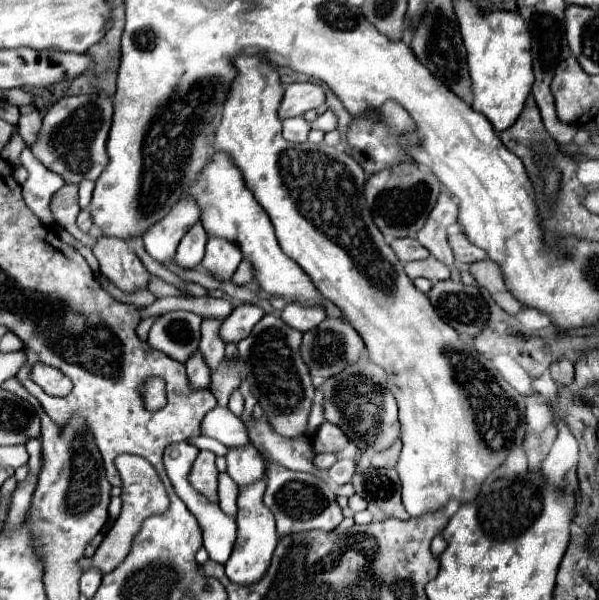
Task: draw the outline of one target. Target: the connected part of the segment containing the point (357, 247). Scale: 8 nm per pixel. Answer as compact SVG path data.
M237 57L235 67L239 69L239 77L233 81L225 101L223 121L215 133L215 151L227 153L241 171L247 189L267 211L283 253L311 277L323 297L343 311L343 317L363 337L371 361L387 371L389 389L399 405L403 449L397 461L397 473L403 483L403 505L407 513L421 517L443 509L449 499L461 503L473 501L481 483L505 463L509 447L523 441L525 397L501 377L491 361L463 343L459 333L439 319L429 297L405 275L397 255L371 219L363 197L365 173L359 163L325 143L289 143L283 139L281 119L277 117L283 85L275 67L259 57Z

